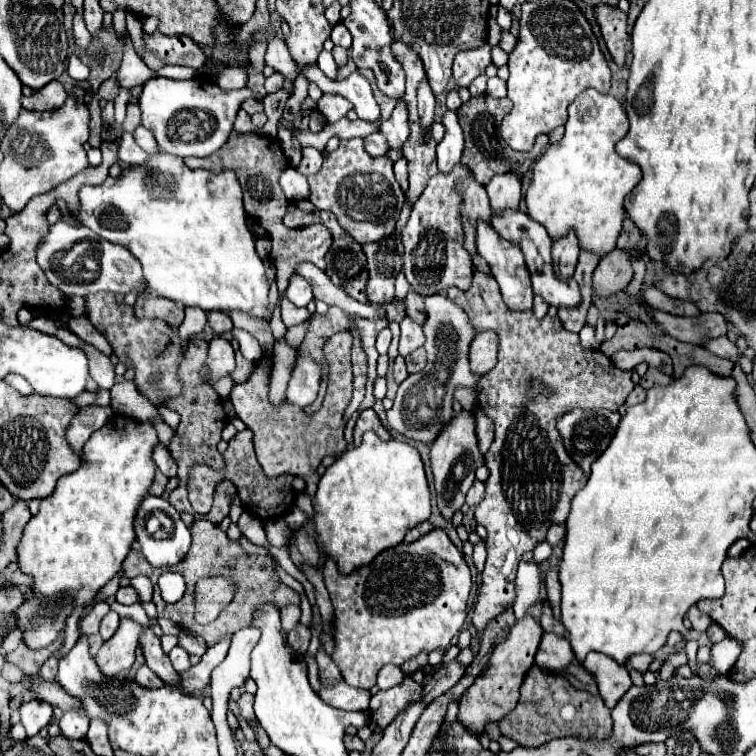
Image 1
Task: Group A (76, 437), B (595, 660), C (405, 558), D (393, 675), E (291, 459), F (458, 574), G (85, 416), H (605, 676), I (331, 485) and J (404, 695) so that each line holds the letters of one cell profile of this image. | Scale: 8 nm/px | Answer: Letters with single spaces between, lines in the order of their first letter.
A G
B H
C F
D
E
I
J

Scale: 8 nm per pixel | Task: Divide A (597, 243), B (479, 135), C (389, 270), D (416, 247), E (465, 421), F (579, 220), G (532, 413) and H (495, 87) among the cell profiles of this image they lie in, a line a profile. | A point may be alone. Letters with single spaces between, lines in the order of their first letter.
A F
B
C
D
E
G
H

